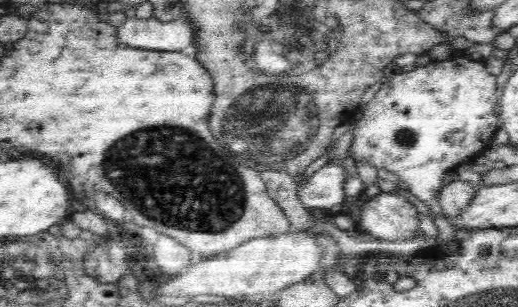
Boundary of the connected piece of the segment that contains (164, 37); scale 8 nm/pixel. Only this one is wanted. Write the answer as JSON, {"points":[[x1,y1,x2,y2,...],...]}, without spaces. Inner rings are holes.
{"points":[[126,19,113,29,120,47,145,50,190,50,191,29,181,19,161,22,157,19]]}

